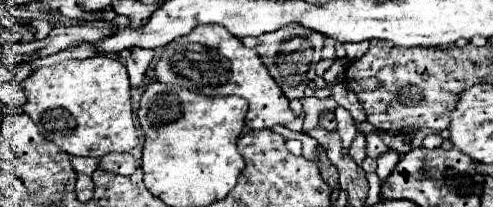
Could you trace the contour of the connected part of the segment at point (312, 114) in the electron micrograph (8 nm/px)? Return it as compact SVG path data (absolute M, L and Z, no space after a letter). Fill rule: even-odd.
M306 96L306 98L302 98L302 106L305 112L302 131L308 133L314 127L318 126L318 116L320 116L322 110L326 110L326 108L336 108L338 104L336 104L336 100L332 100L332 98L320 100L320 98L308 98L308 96Z

